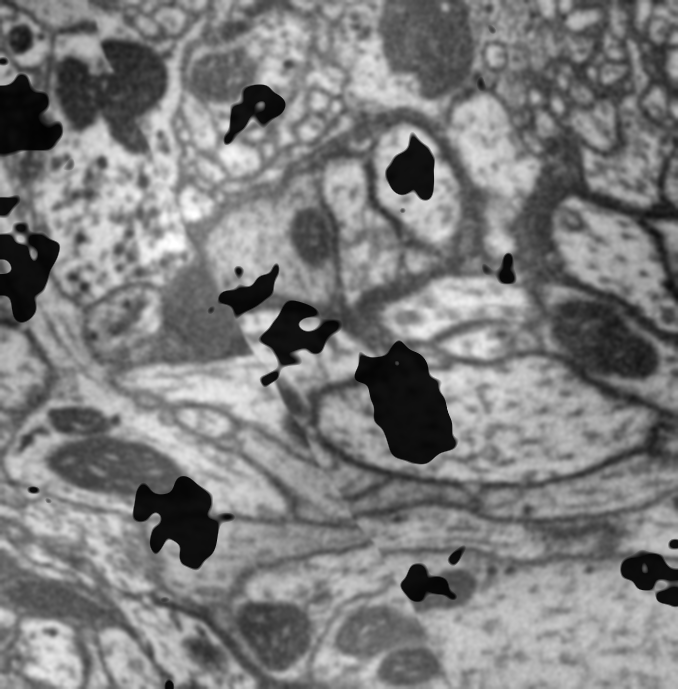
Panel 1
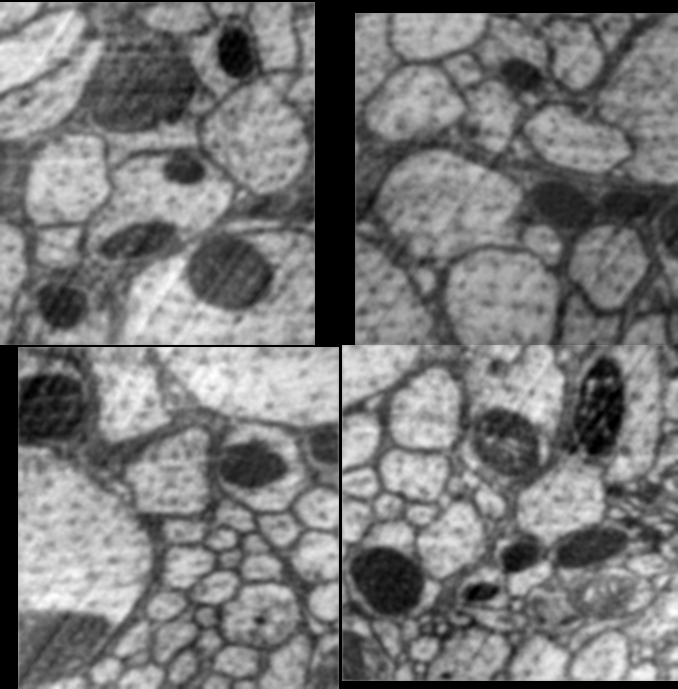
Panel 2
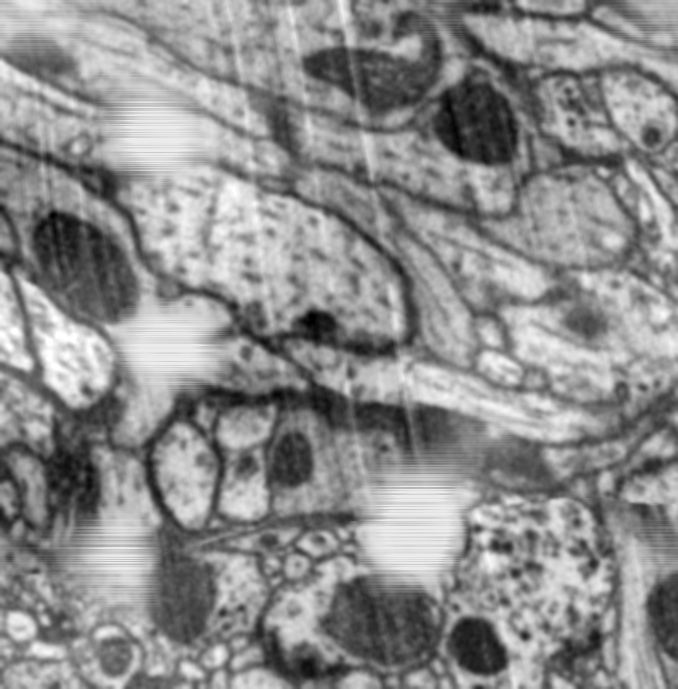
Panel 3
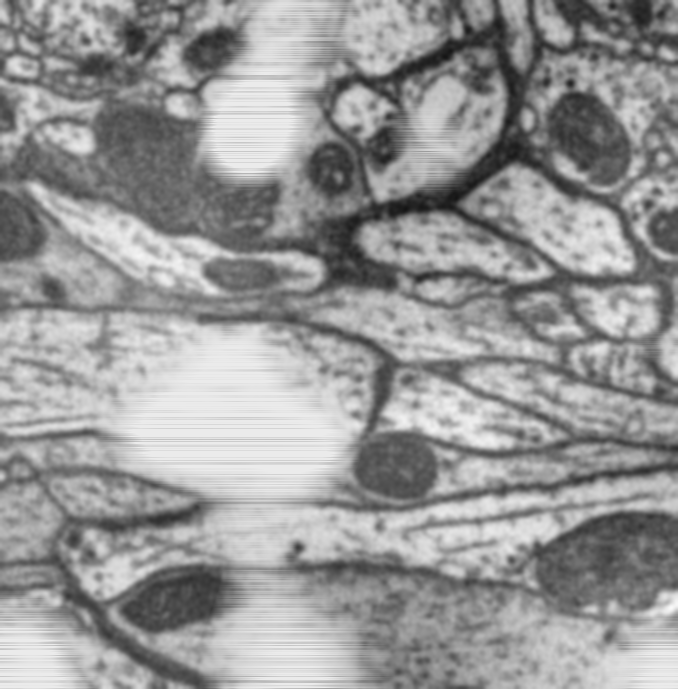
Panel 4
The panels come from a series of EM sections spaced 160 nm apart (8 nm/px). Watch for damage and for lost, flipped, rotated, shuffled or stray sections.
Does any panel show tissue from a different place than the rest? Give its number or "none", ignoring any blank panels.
2

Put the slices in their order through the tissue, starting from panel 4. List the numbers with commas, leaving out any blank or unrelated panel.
4, 3, 1

